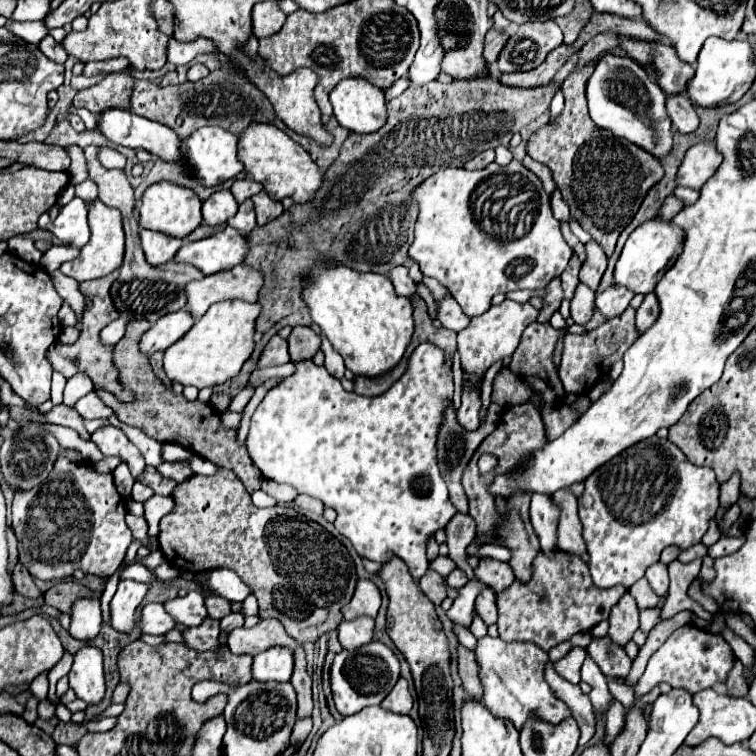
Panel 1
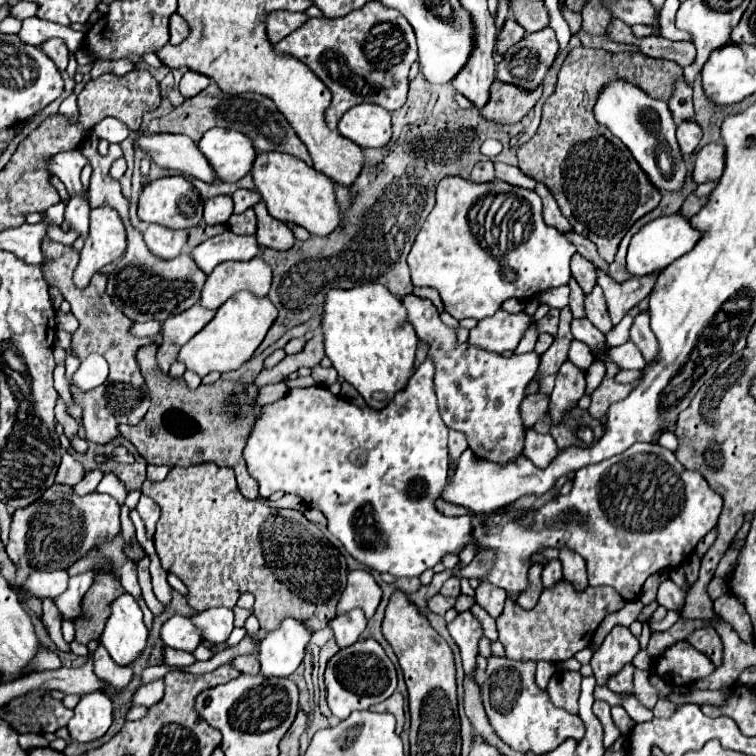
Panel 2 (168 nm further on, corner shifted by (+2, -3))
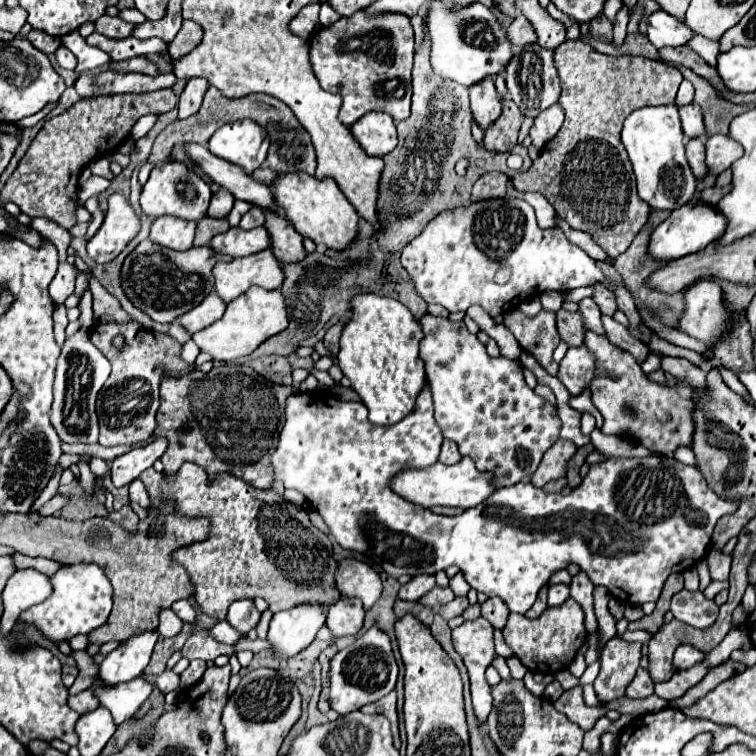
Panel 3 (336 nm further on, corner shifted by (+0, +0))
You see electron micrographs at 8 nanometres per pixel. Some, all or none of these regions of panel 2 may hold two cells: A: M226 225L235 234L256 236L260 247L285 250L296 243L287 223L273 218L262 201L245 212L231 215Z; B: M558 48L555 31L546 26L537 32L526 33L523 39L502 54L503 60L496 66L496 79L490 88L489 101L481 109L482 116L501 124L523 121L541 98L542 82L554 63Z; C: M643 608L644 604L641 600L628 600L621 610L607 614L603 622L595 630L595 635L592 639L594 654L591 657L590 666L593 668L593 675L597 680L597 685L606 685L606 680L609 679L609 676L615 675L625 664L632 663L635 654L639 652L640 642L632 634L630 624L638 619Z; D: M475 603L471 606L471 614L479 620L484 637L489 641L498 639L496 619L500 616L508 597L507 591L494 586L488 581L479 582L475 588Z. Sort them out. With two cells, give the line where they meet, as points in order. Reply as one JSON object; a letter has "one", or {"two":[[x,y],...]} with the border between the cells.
{"A":{"two":[[252,206],[256,226],[254,235]]},"B":{"two":[[496,79],[514,83],[525,89],[541,85]]},"C":{"two":[[629,627],[622,624],[615,625],[603,637],[599,645],[594,648]]},"D":{"two":[[475,601],[491,616],[496,618]]}}

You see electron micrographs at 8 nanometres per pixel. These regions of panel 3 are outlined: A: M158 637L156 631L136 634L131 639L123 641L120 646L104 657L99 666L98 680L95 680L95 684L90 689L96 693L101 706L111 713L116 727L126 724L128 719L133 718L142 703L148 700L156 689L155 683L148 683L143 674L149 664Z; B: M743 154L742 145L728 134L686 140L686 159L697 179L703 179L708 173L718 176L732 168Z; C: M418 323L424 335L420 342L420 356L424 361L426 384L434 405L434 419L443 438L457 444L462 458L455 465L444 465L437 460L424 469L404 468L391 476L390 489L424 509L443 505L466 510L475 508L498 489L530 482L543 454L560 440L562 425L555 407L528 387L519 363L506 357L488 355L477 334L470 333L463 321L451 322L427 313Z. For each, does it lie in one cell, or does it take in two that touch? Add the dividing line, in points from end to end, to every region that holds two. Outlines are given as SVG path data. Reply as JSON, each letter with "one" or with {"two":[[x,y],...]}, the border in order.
{"A":{"two":[[142,676],[124,683],[114,684],[111,687],[102,686],[98,679]]},"B":{"two":[[705,139],[703,142],[705,163],[710,172]]},"C":{"two":[[462,457],[467,456],[479,471],[487,473],[490,476],[490,483],[496,489]]}}

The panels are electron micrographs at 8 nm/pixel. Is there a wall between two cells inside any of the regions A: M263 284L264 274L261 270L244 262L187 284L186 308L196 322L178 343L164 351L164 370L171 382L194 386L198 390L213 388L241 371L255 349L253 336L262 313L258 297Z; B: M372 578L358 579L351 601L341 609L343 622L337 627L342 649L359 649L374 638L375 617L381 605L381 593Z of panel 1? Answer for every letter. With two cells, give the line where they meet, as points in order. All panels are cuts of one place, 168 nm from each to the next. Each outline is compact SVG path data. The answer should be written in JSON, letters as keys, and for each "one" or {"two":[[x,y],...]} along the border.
{"A":{"two":[[257,302],[227,298],[215,302],[196,320]]},"B":{"two":[[344,620],[354,619],[361,615],[370,616],[374,620]]}}

